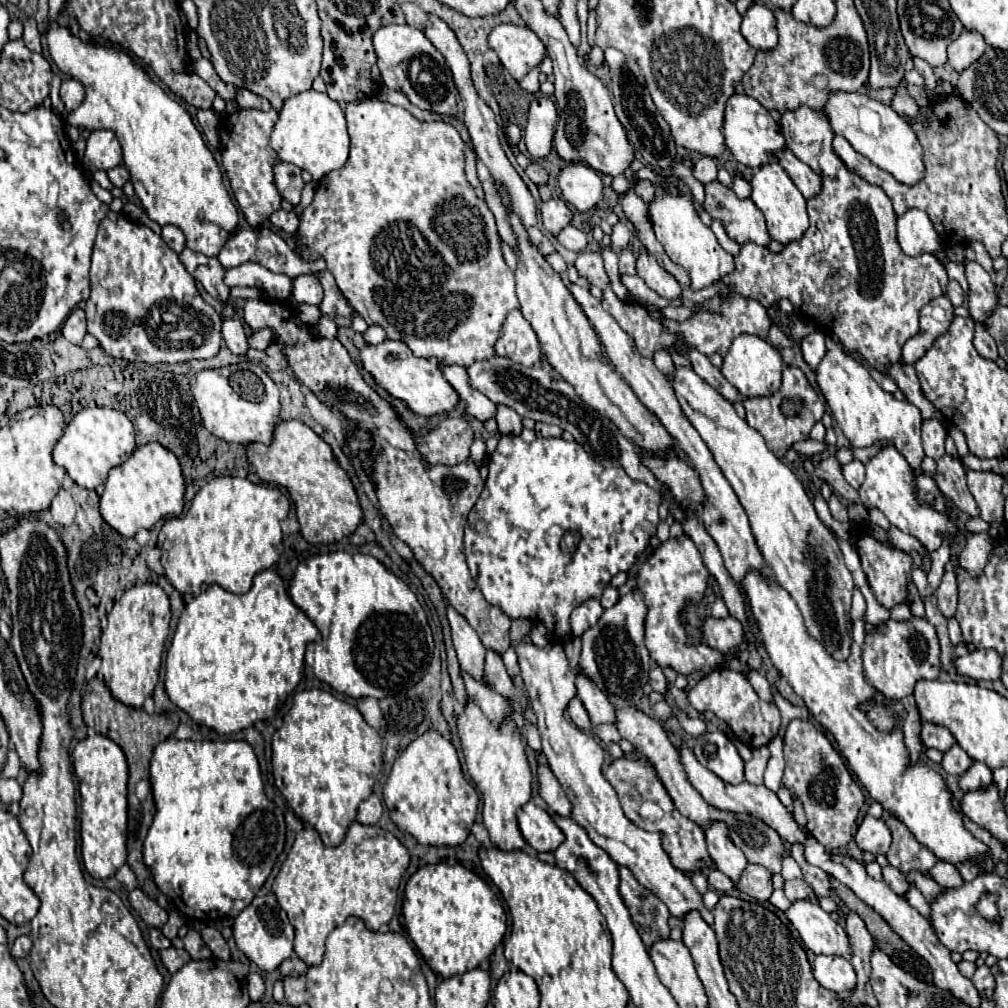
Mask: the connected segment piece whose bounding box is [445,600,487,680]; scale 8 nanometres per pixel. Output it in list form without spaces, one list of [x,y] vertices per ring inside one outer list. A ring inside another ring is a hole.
[[[445,600],[447,606],[447,620],[451,626],[451,638],[453,646],[459,658],[459,664],[465,672],[469,672],[473,678],[483,680],[483,660],[485,660],[485,646],[481,644],[477,632],[469,626],[469,622]]]

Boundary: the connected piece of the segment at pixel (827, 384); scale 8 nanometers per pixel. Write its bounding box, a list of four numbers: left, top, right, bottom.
[817,338,923,470]

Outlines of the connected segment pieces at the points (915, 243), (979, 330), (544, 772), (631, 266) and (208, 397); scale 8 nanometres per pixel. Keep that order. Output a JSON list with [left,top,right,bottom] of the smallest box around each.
[[897,208,941,256],[973,324,997,360],[539,766,571,818],[619,250,635,274],[191,364,279,444]]

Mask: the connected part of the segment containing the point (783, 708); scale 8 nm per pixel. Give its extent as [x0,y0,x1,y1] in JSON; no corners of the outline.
[771,688,809,730]

